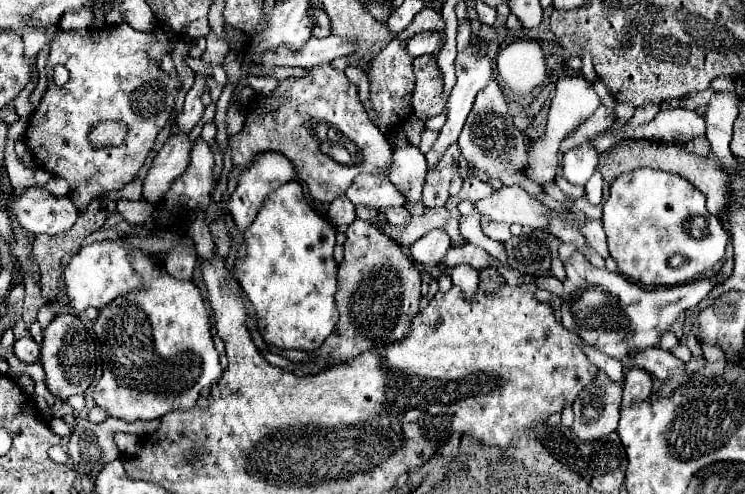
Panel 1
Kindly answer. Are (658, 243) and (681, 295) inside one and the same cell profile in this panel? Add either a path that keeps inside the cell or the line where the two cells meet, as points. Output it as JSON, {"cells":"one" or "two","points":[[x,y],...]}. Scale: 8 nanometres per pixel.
{"cells":"two","points":[[618,272],[625,275],[630,281],[640,283],[644,288],[674,288],[675,286],[682,286],[684,283],[691,283],[693,280],[711,273]]}

